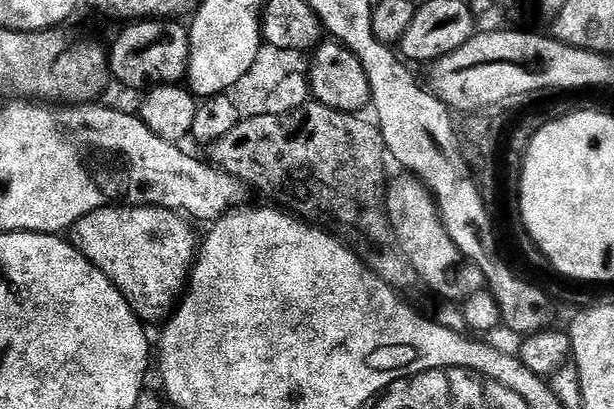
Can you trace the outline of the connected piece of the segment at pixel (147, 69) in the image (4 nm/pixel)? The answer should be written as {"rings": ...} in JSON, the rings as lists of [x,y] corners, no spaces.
{"rings":[[[139,20],[130,23],[111,47],[111,72],[129,88],[152,90],[163,84],[180,85],[186,79],[191,57],[189,29],[171,20]]]}

